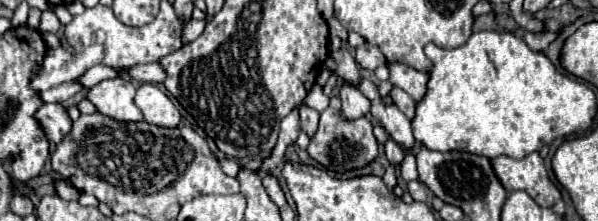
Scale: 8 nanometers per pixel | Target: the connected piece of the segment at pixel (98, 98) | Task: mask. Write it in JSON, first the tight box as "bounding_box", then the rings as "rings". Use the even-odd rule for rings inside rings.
{"bounding_box":[86,76,142,122],"rings":[[[118,76],[92,86],[86,98],[104,116],[110,116],[120,122],[138,122],[142,120],[142,114],[134,104],[134,92],[136,92],[134,84]]]}

